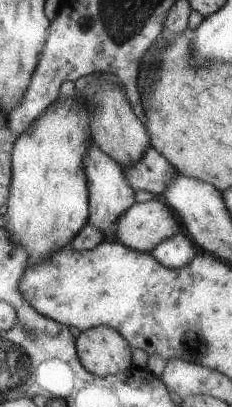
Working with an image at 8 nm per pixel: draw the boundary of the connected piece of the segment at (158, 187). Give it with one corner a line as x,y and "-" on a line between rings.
149,147
146,150
146,153
139,162
136,162
132,167
123,170
127,182
129,183
129,186
132,186
133,190
152,192
157,196
162,196
162,192
170,185
170,182
176,174
173,165
164,157
164,154
161,154
153,147

